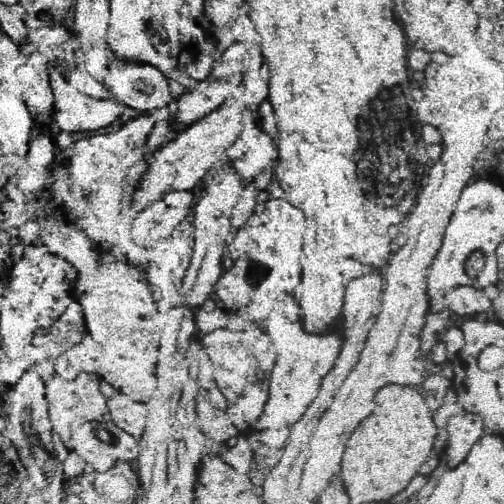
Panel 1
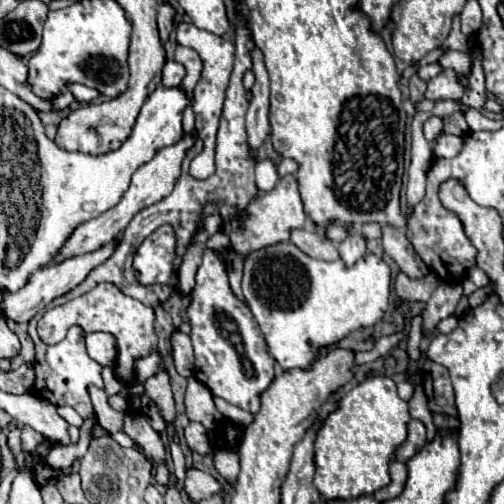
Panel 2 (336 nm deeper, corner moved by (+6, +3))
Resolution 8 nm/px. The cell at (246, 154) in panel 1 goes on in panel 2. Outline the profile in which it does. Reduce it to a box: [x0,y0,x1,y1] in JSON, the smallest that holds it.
[176,24,234,180]

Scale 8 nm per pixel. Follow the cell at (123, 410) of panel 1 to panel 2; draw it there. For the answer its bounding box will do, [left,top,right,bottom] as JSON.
[124,412,170,486]

